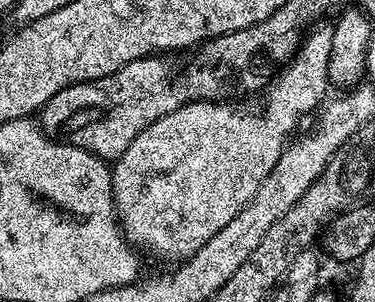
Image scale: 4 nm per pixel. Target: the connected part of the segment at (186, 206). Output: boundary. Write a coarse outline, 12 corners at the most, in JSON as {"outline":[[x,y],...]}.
{"outline":[[332,28],[262,101],[190,101],[112,165],[131,246],[185,259],[323,104]]}

